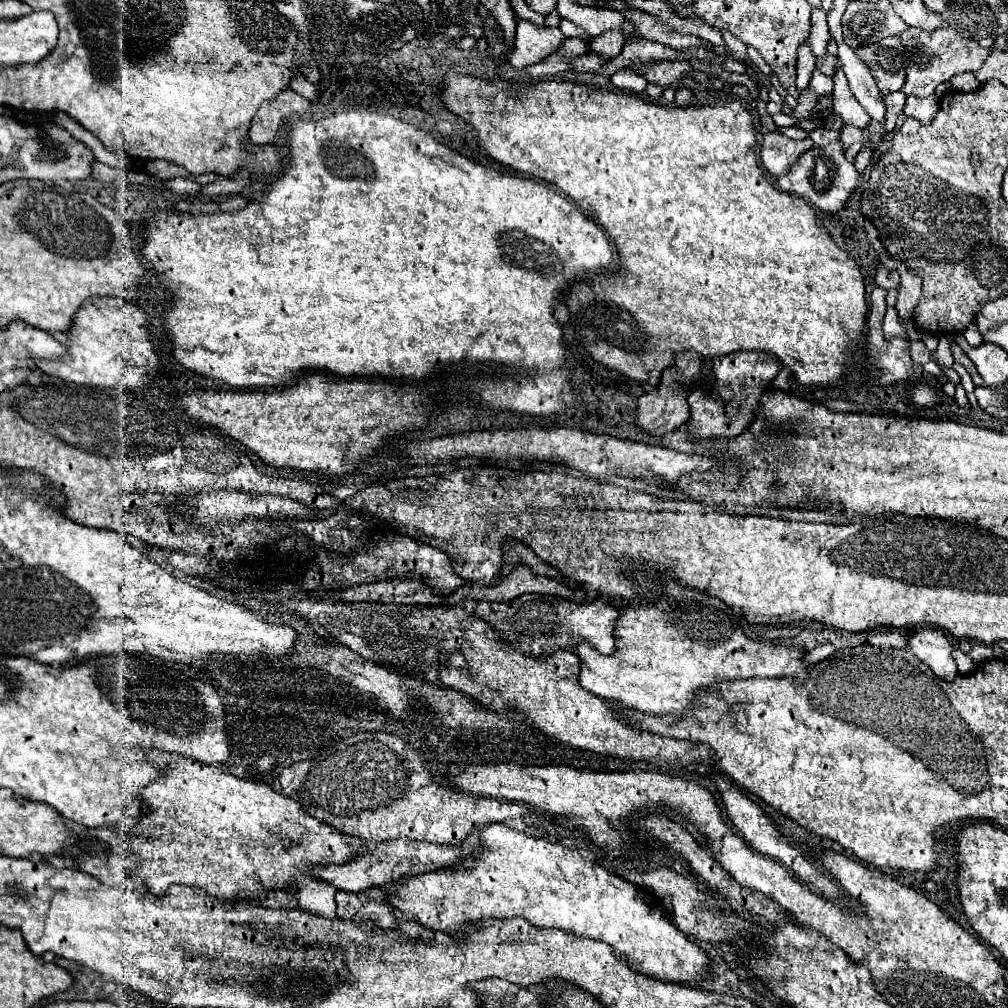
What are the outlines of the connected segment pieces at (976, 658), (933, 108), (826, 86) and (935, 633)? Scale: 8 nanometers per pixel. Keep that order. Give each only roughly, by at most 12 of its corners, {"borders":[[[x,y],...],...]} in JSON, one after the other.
{"borders":[[[972,643],[968,657],[974,663],[992,659],[992,647]],[[936,95],[908,97],[904,115],[930,125],[938,111]],[[815,70],[811,88],[820,97],[833,91],[833,80]],[[922,629],[910,651],[940,679],[958,673],[952,645],[940,629]]]}

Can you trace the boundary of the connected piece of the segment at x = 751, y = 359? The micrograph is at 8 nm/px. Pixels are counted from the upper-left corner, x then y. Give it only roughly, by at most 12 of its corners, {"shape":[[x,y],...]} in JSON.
{"shape":[[764,351],[712,359],[718,395],[692,391],[688,437],[736,437],[780,361]]}

